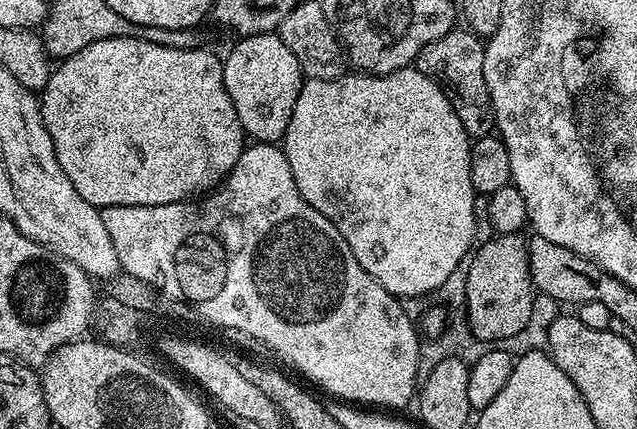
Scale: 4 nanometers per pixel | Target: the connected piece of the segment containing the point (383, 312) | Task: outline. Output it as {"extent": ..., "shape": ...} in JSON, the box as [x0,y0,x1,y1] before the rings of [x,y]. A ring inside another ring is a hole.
{"extent":[101,142,421,412],"shape":[[[257,142],[246,145],[239,156],[235,168],[225,177],[212,192],[206,193],[200,200],[186,200],[171,204],[155,204],[154,206],[106,206],[101,210],[103,225],[107,227],[107,236],[111,236],[111,244],[115,244],[115,252],[121,261],[121,268],[125,274],[135,276],[147,284],[151,284],[164,297],[176,300],[182,304],[194,306],[203,317],[217,326],[226,326],[229,330],[238,330],[241,334],[250,334],[258,338],[265,346],[270,346],[285,362],[290,362],[302,379],[310,378],[314,387],[322,386],[329,396],[342,402],[360,404],[365,408],[384,408],[389,412],[397,412],[400,406],[414,401],[415,391],[419,386],[417,369],[421,366],[421,342],[417,339],[418,327],[413,327],[409,314],[404,310],[402,299],[387,292],[379,280],[375,280],[355,260],[355,252],[343,240],[339,228],[323,216],[299,192],[295,184],[295,176],[291,176],[291,164],[287,164],[287,156],[280,145],[267,142]]]}

